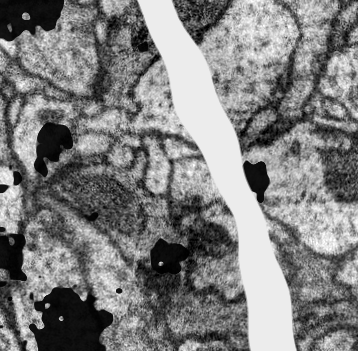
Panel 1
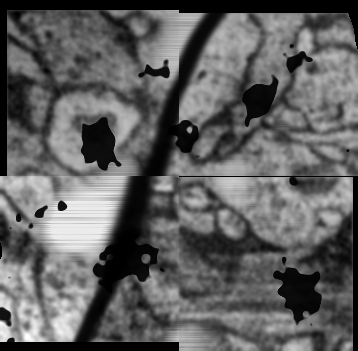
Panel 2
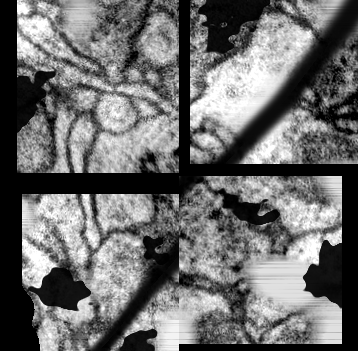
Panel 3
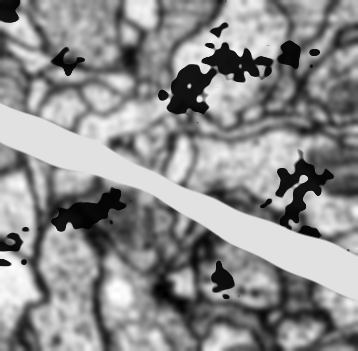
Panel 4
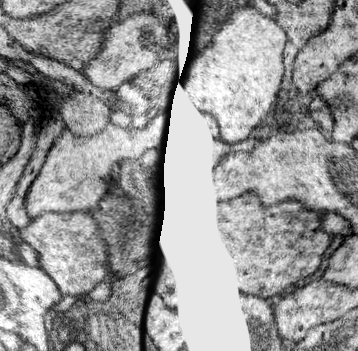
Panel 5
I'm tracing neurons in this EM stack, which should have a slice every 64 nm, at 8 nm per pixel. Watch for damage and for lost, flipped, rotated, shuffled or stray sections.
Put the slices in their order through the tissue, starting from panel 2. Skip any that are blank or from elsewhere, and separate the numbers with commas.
2, 1, 4, 3, 5

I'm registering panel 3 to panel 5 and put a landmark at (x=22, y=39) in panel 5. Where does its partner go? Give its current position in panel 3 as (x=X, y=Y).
(x=68, y=34)

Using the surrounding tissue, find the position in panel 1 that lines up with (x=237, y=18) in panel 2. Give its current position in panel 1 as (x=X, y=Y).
(x=273, y=11)

